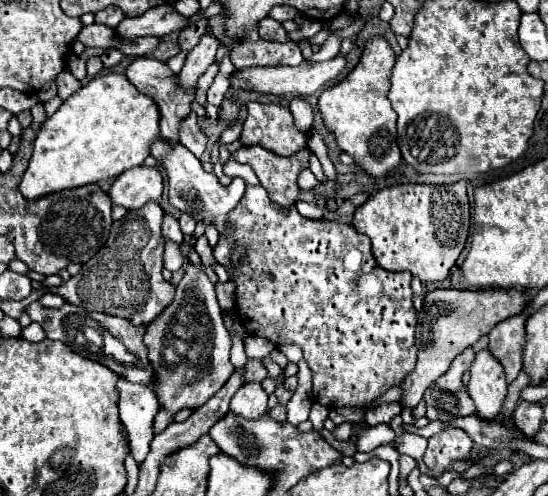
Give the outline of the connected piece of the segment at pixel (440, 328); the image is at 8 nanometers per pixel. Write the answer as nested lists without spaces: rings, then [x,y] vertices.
[[[434,289],[424,297],[424,307],[418,313],[416,347],[418,363],[416,369],[400,383],[404,407],[416,407],[424,391],[448,371],[452,359],[472,347],[482,335],[488,335],[500,321],[520,315],[528,305],[528,293],[520,289],[480,289],[480,291],[458,291],[458,289]]]

